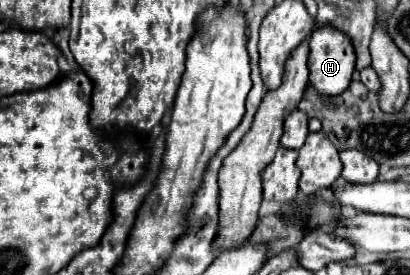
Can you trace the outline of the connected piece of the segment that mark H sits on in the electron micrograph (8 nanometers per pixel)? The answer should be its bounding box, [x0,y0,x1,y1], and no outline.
[308,27,356,95]

